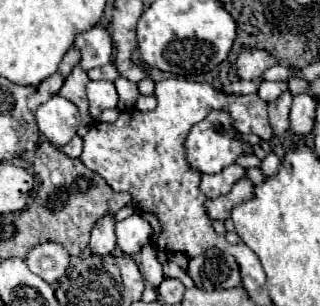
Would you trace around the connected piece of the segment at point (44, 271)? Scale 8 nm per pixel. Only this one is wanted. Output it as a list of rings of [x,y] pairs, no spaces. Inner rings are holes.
[[[45,243],[35,247],[27,255],[27,265],[43,281],[47,281],[49,285],[55,285],[67,273],[69,255],[65,253],[65,249],[61,249],[61,245]]]

